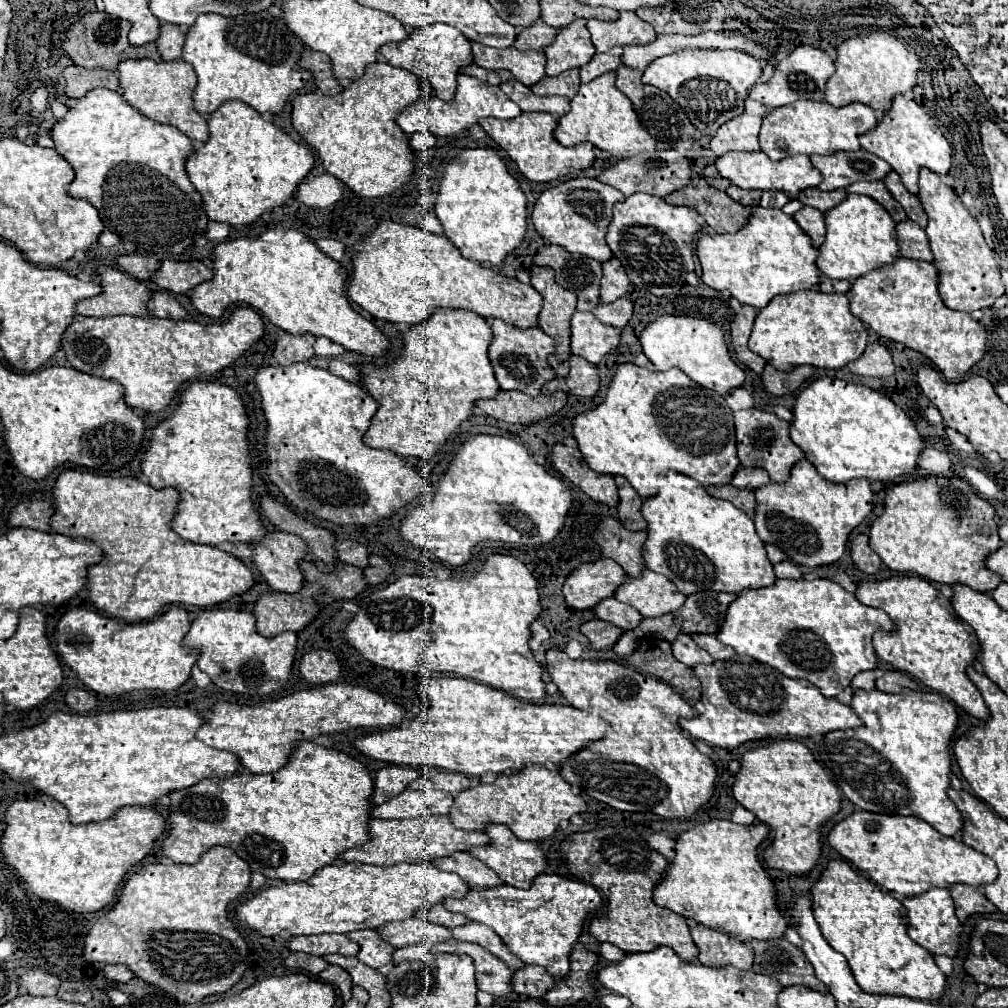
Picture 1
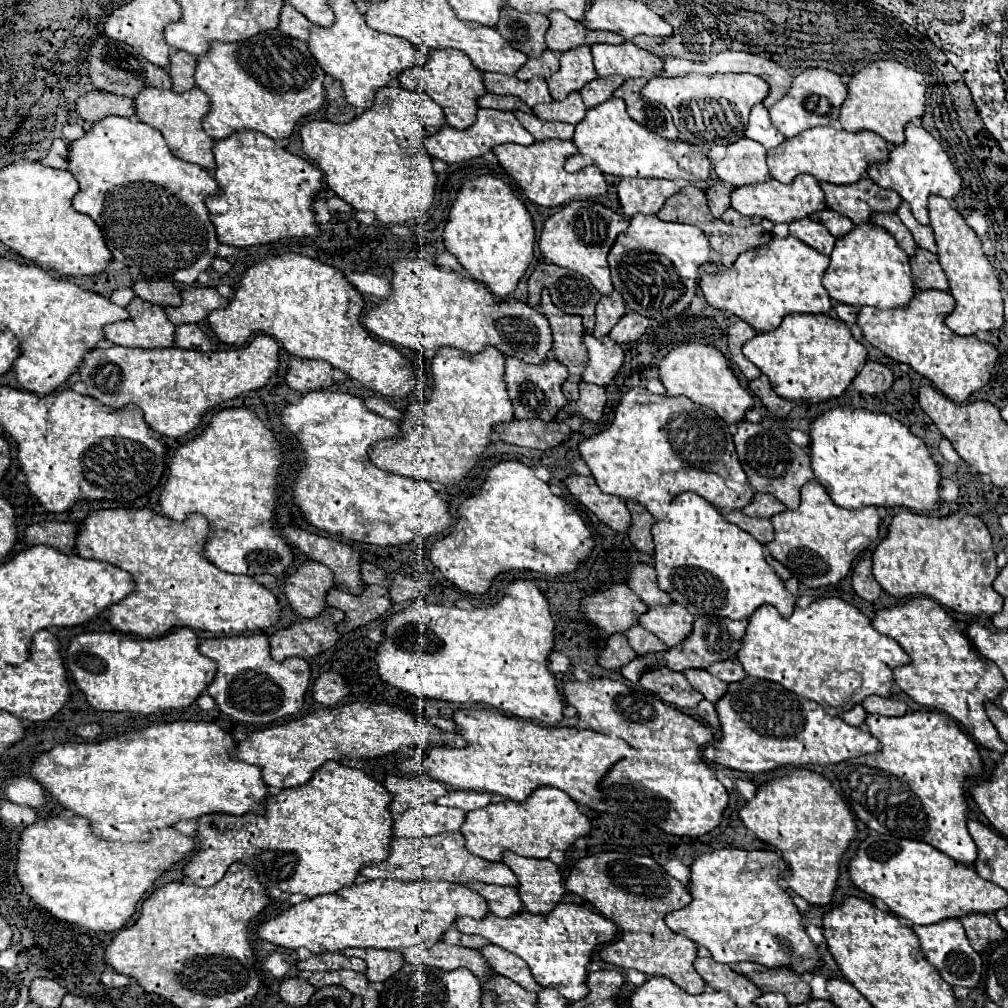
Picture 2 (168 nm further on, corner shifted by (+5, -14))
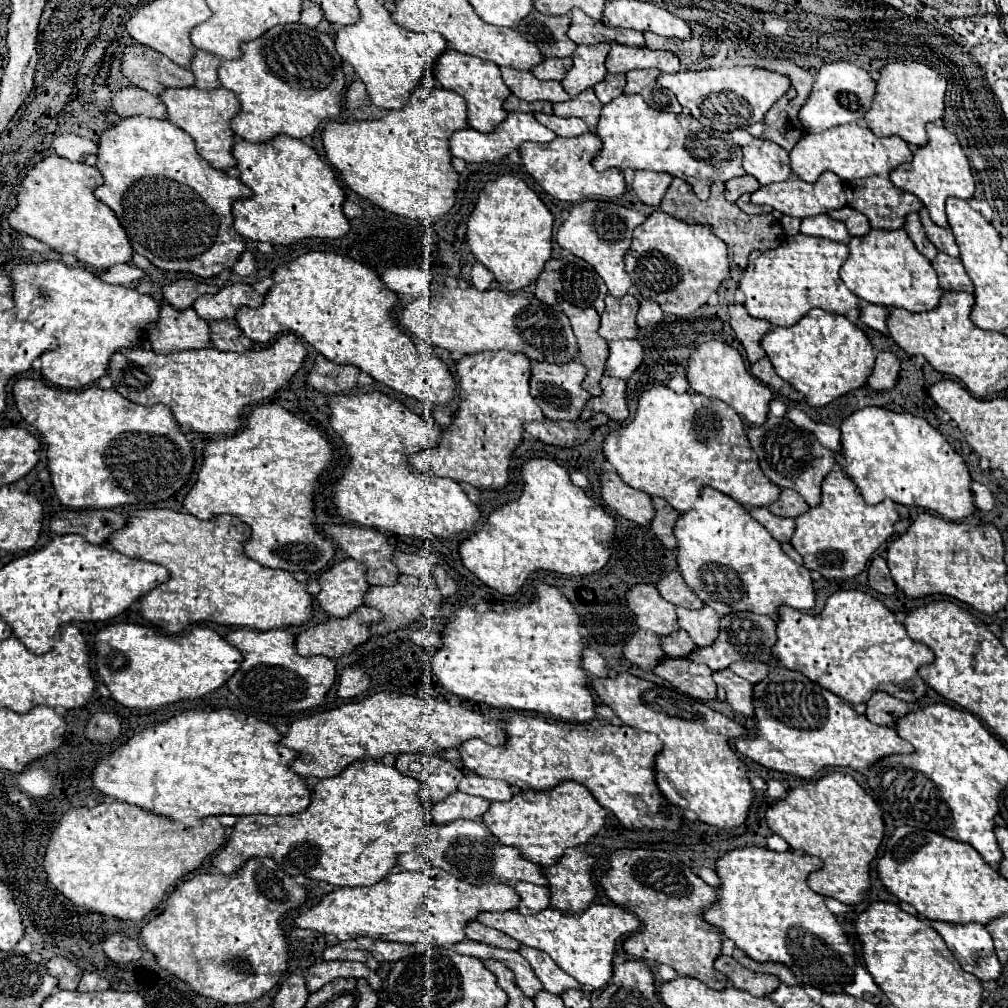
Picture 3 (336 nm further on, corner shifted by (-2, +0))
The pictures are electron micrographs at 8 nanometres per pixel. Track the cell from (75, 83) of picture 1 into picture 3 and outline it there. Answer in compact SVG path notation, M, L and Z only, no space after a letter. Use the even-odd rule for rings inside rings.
M126 87L114 93L112 107L120 117L134 117L134 115L144 115L144 117L154 117L154 119L168 117L164 103L156 95L140 87Z

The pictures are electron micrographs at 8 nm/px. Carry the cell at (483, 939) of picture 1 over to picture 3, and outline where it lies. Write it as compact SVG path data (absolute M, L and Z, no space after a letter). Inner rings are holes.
M524 947L520 949L520 955L532 965L536 977L542 981L544 989L552 995L562 995L568 989L580 989L584 993L592 993L592 989L588 991L584 985L580 985L574 977L568 977L568 973L564 973L548 955L532 949L532 947Z

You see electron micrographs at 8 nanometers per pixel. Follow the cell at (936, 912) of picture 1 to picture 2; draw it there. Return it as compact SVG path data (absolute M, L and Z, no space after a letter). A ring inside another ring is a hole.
M941 919L939 923L933 923L933 925L913 925L913 933L919 939L925 959L933 967L937 967L937 971L949 985L975 987L979 983L979 977L983 971L983 961L981 961L981 955L969 945L969 939L967 939L959 919Z

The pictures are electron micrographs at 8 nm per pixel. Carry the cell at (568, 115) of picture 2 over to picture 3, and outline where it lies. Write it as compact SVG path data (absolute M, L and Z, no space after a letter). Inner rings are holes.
M586 89L584 93L572 97L572 101L554 105L554 113L560 117L578 117L582 119L588 129L594 133L596 131L596 123L600 119L600 111L602 111L602 103L598 101L598 97L594 95L592 89Z

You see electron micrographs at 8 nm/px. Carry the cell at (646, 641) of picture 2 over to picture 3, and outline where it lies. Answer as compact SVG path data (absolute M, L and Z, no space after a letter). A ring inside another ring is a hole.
M686 631L672 633L672 637L660 637L662 649L670 659L688 659L690 653L696 649L696 643L688 637Z

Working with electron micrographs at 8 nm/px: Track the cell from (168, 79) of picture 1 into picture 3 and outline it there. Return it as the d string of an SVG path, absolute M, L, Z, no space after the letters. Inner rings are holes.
M198 87L192 89L168 89L162 97L164 105L168 107L168 119L178 125L180 129L184 129L194 141L196 141L196 149L198 153L218 171L226 171L230 167L236 165L236 159L232 155L232 145L234 145L234 131L230 127L232 117L240 111L240 103L238 97L224 89L212 89L212 91L202 91Z

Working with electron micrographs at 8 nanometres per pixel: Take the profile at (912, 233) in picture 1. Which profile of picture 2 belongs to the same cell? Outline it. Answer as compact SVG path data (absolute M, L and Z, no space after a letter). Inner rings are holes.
M921 247L915 249L915 255L909 259L911 265L911 275L915 287L925 287L925 289L941 289L947 291L947 279L945 273L941 271L941 265L937 263L937 255L929 253Z

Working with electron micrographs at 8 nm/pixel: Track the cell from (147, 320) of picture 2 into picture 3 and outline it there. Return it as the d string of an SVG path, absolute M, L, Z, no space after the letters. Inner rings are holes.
M168 303L160 309L160 319L150 325L146 343L156 353L174 353L184 349L208 349L212 347L210 327L196 315L194 309L176 311Z

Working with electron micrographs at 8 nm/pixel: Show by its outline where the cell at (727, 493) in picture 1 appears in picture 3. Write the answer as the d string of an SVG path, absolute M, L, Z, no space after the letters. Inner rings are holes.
M766 507L752 509L750 515L752 515L760 525L764 525L774 539L778 539L780 543L790 543L790 539L792 539L792 535L794 535L794 529L796 529L796 521L794 521L794 519L776 517L776 515L770 513Z

